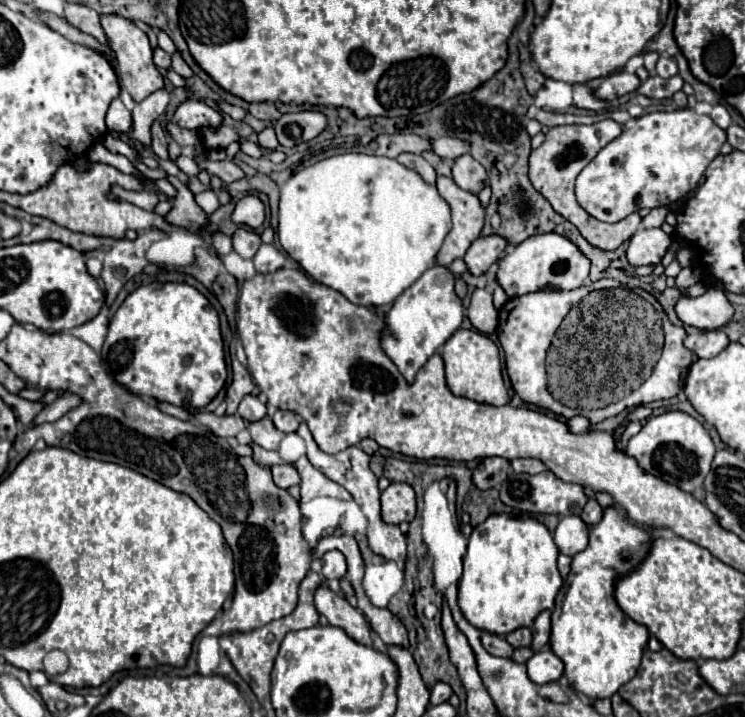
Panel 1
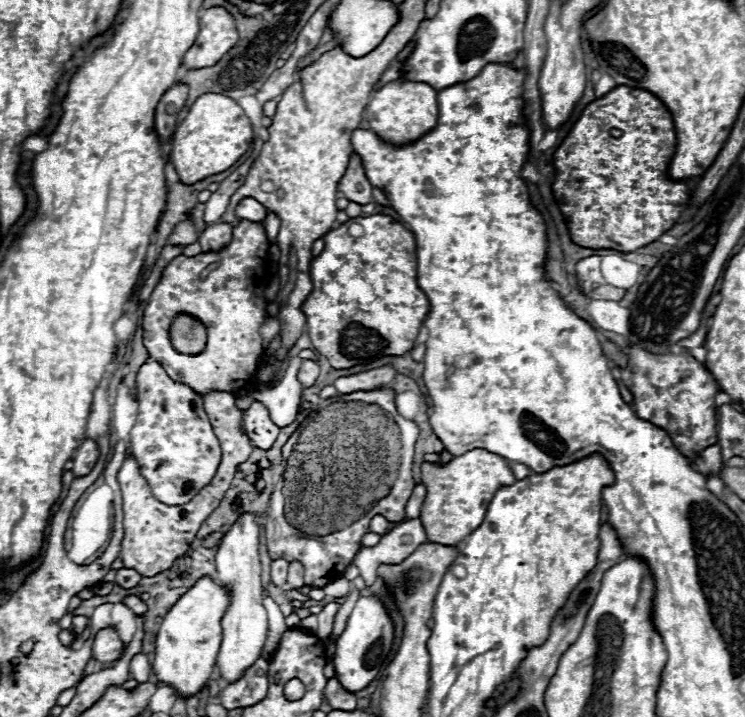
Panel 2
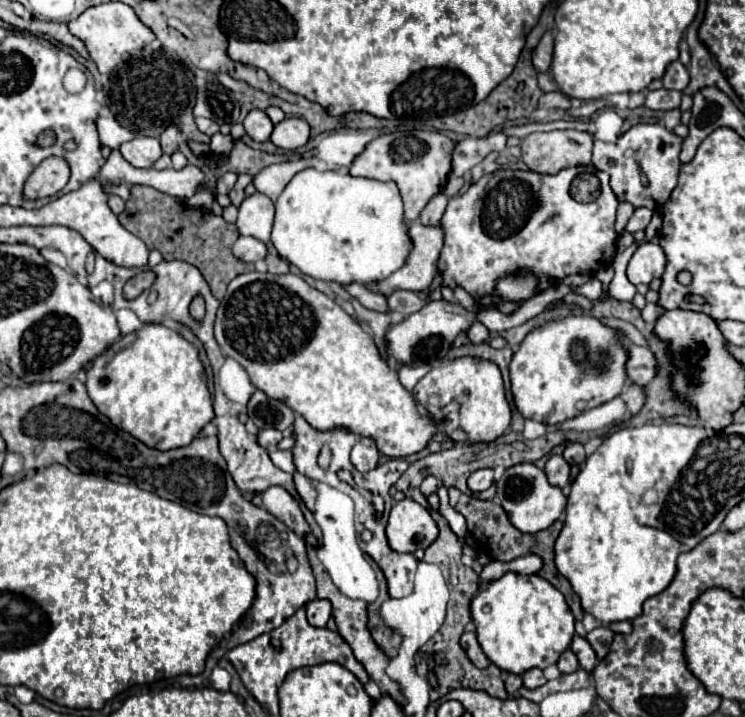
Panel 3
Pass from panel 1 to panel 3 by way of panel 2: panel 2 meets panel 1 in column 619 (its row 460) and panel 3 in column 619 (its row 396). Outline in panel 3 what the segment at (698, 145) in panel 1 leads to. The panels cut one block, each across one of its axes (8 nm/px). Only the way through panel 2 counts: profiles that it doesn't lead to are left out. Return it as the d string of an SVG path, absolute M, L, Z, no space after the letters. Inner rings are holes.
M636 124L614 144L594 140L592 166L610 176L612 192L620 202L630 202L636 208L646 206L650 210L660 210L678 184L682 142L682 136L676 136L662 124Z

